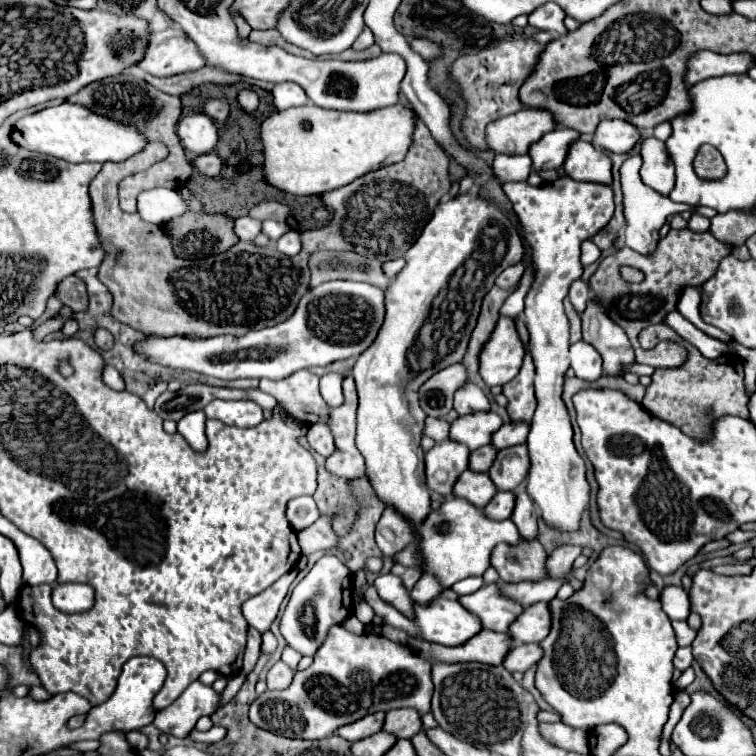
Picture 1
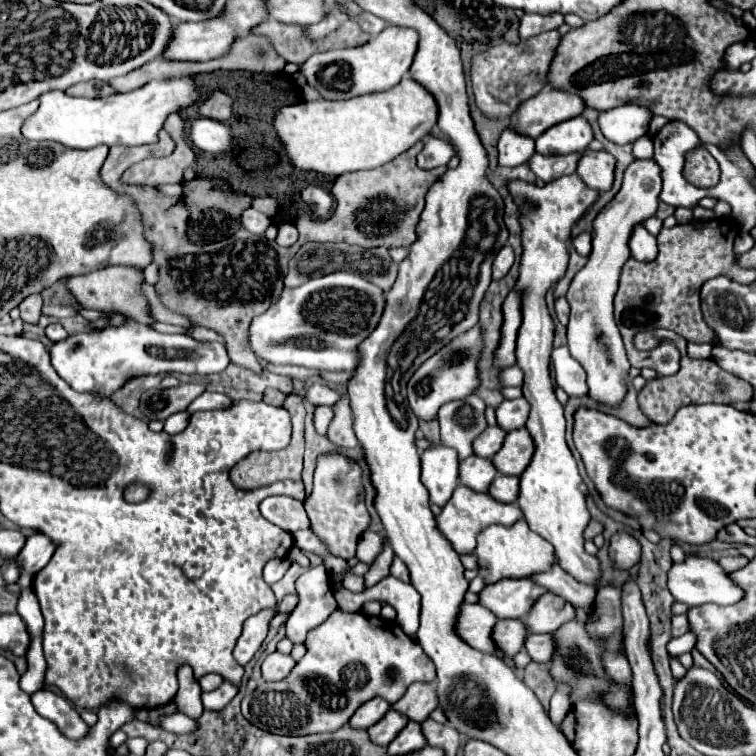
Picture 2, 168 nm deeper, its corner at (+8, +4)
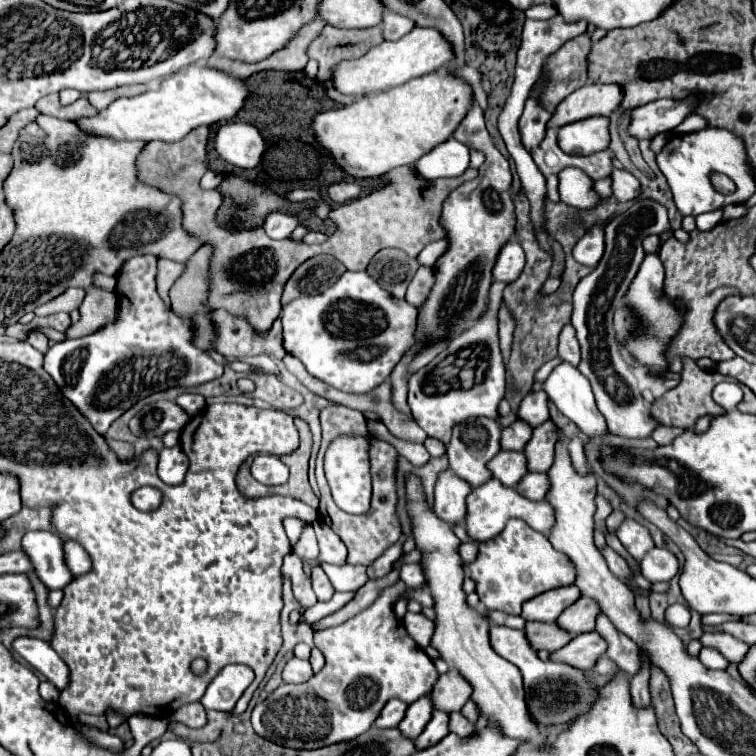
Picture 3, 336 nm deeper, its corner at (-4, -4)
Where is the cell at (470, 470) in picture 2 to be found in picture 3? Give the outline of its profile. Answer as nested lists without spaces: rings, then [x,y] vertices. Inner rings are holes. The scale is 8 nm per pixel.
[[[500,450],[490,462],[488,468],[494,478],[498,478],[502,484],[516,486],[526,474],[528,474],[528,464],[526,464],[526,454],[512,452],[512,450]]]

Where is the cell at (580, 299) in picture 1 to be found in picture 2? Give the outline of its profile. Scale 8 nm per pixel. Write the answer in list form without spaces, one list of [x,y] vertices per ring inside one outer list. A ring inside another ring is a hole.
[[[566,296],[556,298],[556,320],[562,324],[568,324],[568,314],[570,314],[570,306],[568,306]]]

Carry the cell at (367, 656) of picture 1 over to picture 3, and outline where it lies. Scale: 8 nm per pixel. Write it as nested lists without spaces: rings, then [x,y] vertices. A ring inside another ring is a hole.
[[[398,580],[396,584],[380,590],[378,598],[368,608],[358,612],[354,618],[346,620],[340,626],[314,632],[314,644],[324,652],[326,666],[318,674],[314,674],[308,682],[282,684],[264,702],[256,704],[252,710],[254,732],[266,740],[272,740],[288,748],[304,748],[304,750],[324,748],[330,744],[354,740],[356,736],[368,732],[368,728],[374,724],[380,710],[390,698],[396,696],[406,704],[412,704],[418,696],[422,696],[424,692],[430,692],[438,680],[434,662],[404,632],[404,626],[400,624],[394,612],[394,604],[404,590],[406,590],[406,584]]]

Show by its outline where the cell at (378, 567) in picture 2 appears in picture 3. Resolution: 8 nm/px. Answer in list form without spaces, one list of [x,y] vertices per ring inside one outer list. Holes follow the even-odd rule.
[[[392,570],[392,572],[390,572],[388,576],[384,576],[384,578],[366,582],[366,584],[354,594],[354,598],[352,598],[344,608],[340,608],[338,612],[334,612],[334,614],[330,614],[330,616],[326,616],[326,618],[310,624],[310,628],[312,628],[314,632],[318,632],[318,630],[324,630],[324,628],[330,628],[330,626],[338,626],[338,624],[346,622],[346,620],[352,618],[356,612],[360,612],[366,604],[372,604],[372,598],[378,596],[378,590],[380,590],[380,588],[386,588],[388,584],[394,584],[396,580],[398,580],[398,570]]]

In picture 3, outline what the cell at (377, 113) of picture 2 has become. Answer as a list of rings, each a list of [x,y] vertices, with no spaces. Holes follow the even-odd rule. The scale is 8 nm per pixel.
[[[444,72],[412,78],[386,92],[364,96],[348,106],[322,112],[314,118],[318,144],[354,178],[374,178],[392,168],[414,164],[420,156],[450,138],[468,114],[474,100],[472,86]]]

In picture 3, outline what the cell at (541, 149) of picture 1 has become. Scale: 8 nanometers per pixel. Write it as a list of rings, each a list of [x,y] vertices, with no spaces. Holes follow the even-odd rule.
[[[592,116],[564,124],[558,130],[558,144],[568,154],[592,154],[604,150],[610,144],[608,124],[610,118],[606,116]]]

